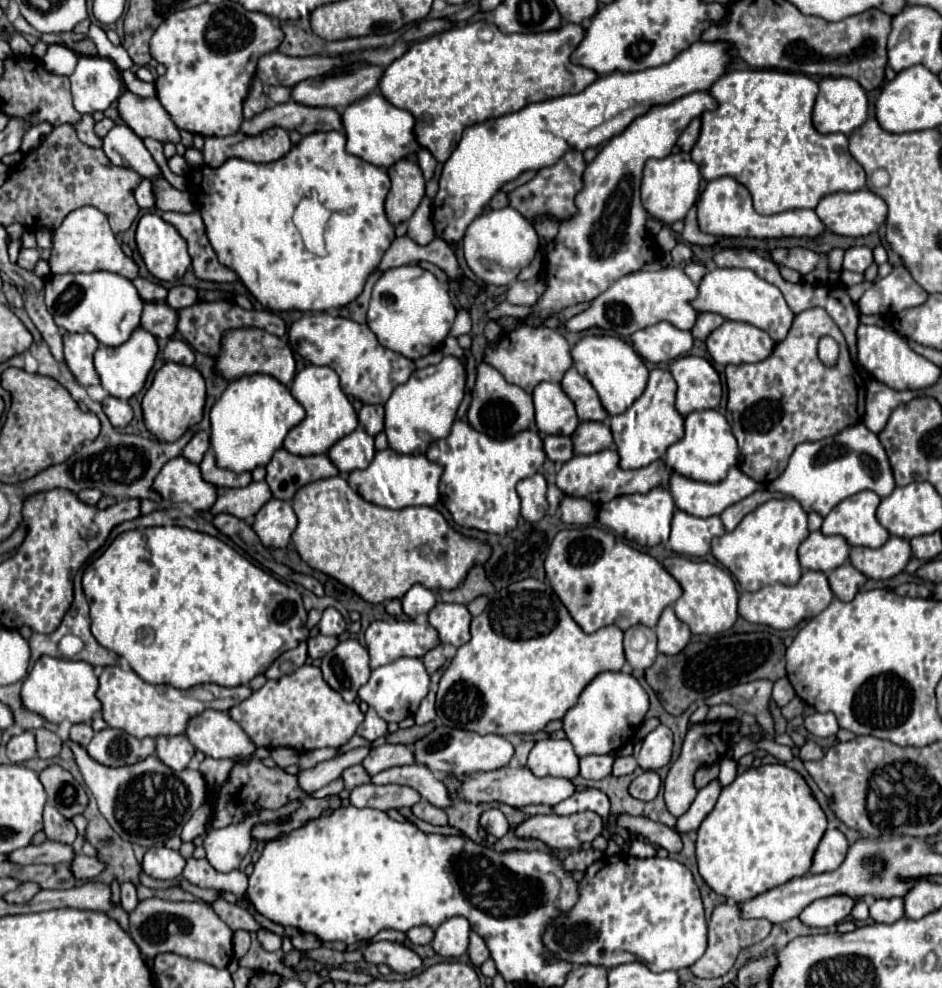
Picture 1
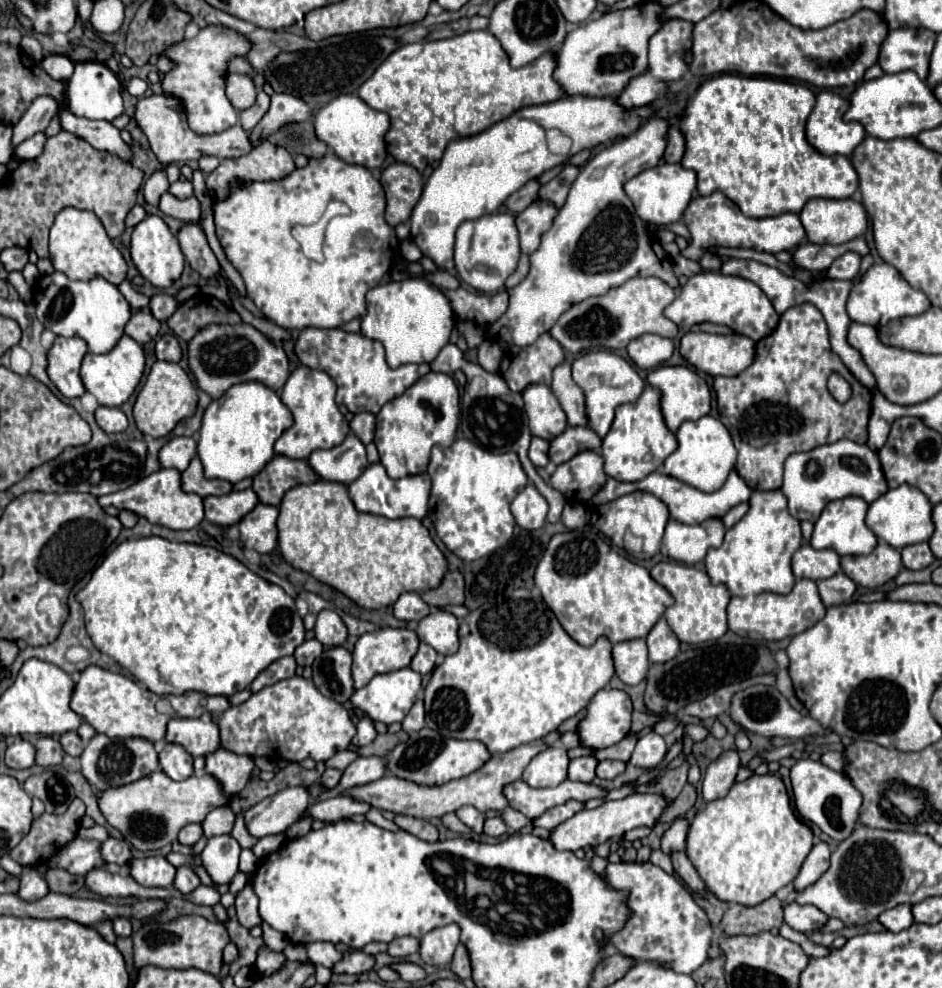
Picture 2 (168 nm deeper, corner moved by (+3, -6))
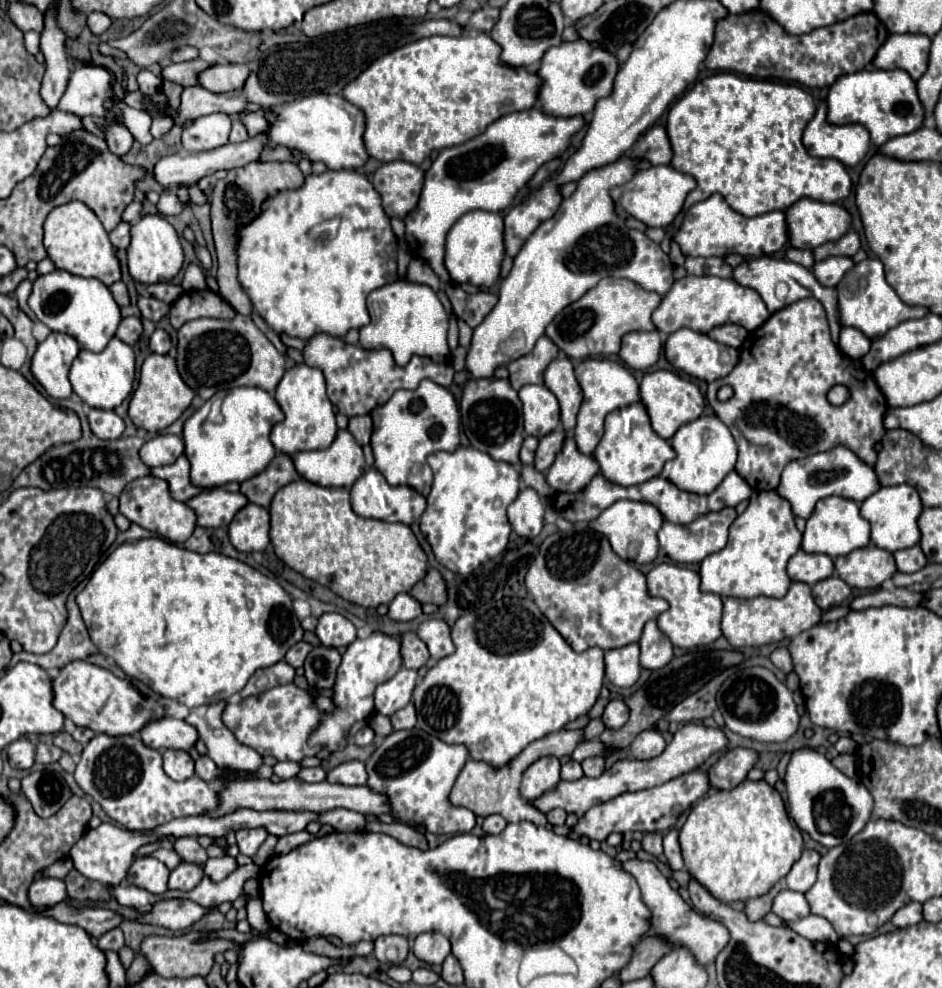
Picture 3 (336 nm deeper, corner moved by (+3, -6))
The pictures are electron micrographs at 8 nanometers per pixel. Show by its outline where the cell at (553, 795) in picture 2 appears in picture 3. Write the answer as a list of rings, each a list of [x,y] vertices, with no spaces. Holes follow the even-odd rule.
[[[686,723],[682,729],[674,733],[674,739],[666,745],[664,753],[656,759],[648,761],[636,761],[636,759],[620,759],[614,763],[614,771],[606,769],[604,775],[590,779],[582,777],[578,781],[560,781],[552,791],[544,793],[540,799],[536,799],[532,805],[538,807],[542,813],[548,813],[550,809],[562,807],[566,813],[574,813],[582,817],[590,807],[606,803],[626,791],[640,791],[650,789],[656,785],[662,785],[682,773],[688,773],[696,767],[700,767],[708,757],[712,757],[718,751],[724,751],[728,747],[728,739],[720,727],[704,727],[702,723]]]

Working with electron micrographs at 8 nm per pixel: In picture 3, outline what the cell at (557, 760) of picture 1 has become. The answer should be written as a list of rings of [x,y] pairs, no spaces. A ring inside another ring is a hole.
[[[542,757],[526,769],[520,793],[528,803],[532,803],[556,787],[556,783],[560,783],[560,761],[556,757]]]

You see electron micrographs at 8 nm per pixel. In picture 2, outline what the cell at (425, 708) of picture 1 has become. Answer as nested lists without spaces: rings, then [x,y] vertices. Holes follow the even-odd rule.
[[[420,697],[420,699],[412,705],[412,709],[410,709],[410,713],[406,715],[406,719],[402,721],[402,729],[408,731],[408,733],[412,733],[412,731],[420,731],[422,727],[424,727],[424,699]]]

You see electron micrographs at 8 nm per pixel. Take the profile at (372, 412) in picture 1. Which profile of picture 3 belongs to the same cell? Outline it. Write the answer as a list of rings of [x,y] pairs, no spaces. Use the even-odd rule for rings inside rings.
[[[370,415],[352,417],[350,423],[348,423],[348,431],[354,435],[354,439],[360,445],[368,445],[370,443],[370,435],[372,435],[372,419],[370,419]]]

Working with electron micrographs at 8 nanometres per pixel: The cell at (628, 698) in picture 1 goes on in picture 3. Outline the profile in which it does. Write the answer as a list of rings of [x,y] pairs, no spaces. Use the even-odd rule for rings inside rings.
[[[614,699],[614,701],[608,703],[602,719],[604,719],[604,725],[606,725],[606,727],[618,729],[618,727],[622,727],[622,725],[628,721],[628,707],[624,705],[624,701]]]

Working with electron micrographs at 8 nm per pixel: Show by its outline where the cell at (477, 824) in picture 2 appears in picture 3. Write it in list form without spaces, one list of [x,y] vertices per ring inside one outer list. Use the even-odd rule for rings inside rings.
[[[422,729],[394,731],[380,741],[366,761],[368,787],[388,797],[390,815],[408,827],[424,827],[426,833],[450,835],[470,833],[476,825],[476,815],[470,809],[458,809],[450,803],[450,789],[468,759],[464,745],[448,745]]]

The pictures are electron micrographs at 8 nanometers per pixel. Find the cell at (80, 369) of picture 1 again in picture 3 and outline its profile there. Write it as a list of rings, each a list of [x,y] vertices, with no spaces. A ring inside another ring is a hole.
[[[50,333],[42,343],[38,343],[30,371],[50,397],[64,399],[72,395],[68,371],[78,351],[80,347],[76,339],[64,333]]]

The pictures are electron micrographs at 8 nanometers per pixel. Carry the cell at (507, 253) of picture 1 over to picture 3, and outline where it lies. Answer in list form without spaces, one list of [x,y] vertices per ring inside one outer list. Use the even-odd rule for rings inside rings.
[[[470,211],[462,215],[446,235],[444,265],[456,283],[472,283],[490,287],[500,277],[500,263],[504,259],[504,223],[500,213]]]

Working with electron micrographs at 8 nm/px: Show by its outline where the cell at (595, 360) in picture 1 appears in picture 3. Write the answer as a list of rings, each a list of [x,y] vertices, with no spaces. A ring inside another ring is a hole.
[[[584,359],[576,367],[576,379],[584,391],[584,401],[582,401],[582,407],[578,411],[574,439],[576,439],[578,451],[584,455],[590,455],[602,439],[606,415],[620,409],[620,407],[628,407],[632,403],[638,403],[640,391],[638,391],[638,383],[636,383],[634,375],[624,365],[610,361],[610,359]]]

